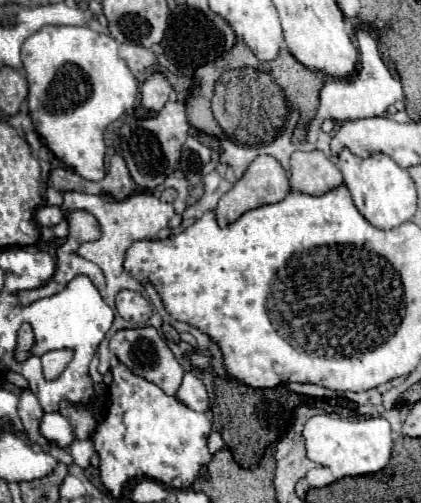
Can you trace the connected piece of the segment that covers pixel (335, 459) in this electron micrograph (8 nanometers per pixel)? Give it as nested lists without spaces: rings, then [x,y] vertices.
[[[312,416],[304,426],[304,442],[306,456],[328,468],[336,480],[346,476],[366,476],[380,472],[390,458],[392,452],[392,430],[384,418],[368,418],[368,420],[346,420],[338,416]]]

